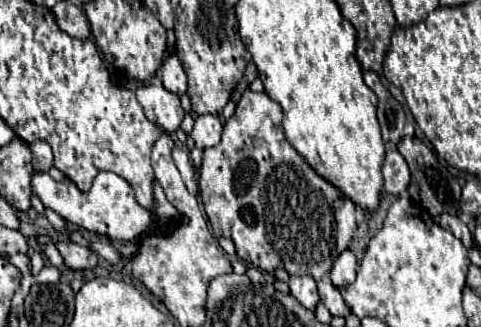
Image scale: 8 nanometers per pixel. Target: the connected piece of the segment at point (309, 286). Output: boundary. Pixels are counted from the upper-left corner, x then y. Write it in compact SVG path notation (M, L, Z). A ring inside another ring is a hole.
M298 275L298 277L290 277L288 281L290 285L290 293L310 311L316 309L318 305L318 289L316 289L316 281L310 275Z

